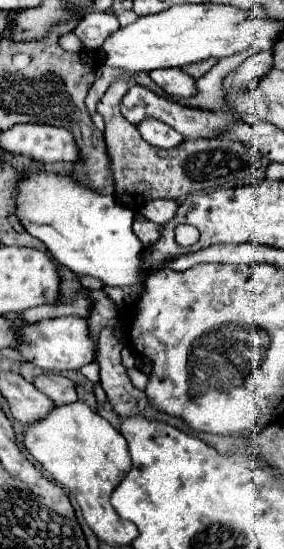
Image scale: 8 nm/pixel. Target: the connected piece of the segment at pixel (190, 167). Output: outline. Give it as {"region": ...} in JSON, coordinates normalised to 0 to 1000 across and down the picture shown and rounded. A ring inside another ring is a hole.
{"region":[[[430,131],[430,142],[408,146],[345,186],[345,208],[373,222],[366,251],[387,277],[394,321],[408,332],[408,361],[437,375],[486,383],[521,364],[549,364],[549,361],[641,364],[676,350],[739,350],[775,342],[775,335],[789,332],[887,317],[923,299],[923,281],[901,270],[796,251],[648,255],[634,266],[606,273],[556,273],[514,262],[493,251],[479,230],[437,219],[437,211],[423,208],[430,171],[458,157],[472,157],[472,149],[451,149],[444,142],[451,135]]]}

